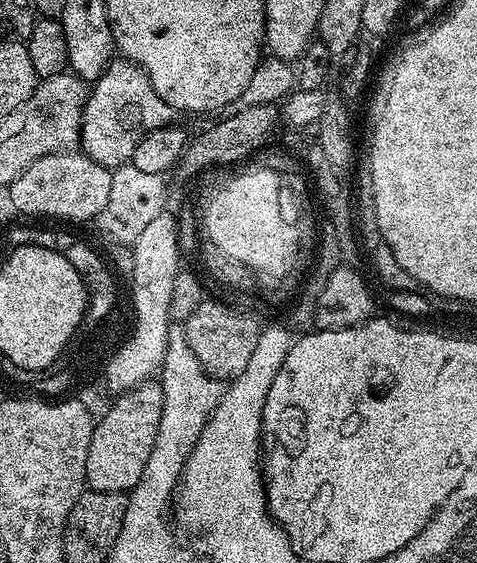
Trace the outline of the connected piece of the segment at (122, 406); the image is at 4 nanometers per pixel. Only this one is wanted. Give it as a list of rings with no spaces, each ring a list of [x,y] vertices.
[[[149,382],[131,388],[129,392],[119,393],[116,400],[104,412],[104,417],[95,421],[90,438],[90,454],[86,454],[86,484],[94,492],[129,493],[142,478],[150,450],[154,450],[154,438],[158,438],[158,422],[162,422],[162,390],[159,383]]]

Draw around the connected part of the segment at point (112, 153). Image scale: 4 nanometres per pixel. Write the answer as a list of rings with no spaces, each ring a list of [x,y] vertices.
[[[123,58],[113,59],[107,70],[91,85],[80,127],[79,147],[85,156],[113,170],[127,164],[148,132],[165,128],[178,113],[154,90],[150,78],[137,64]]]

